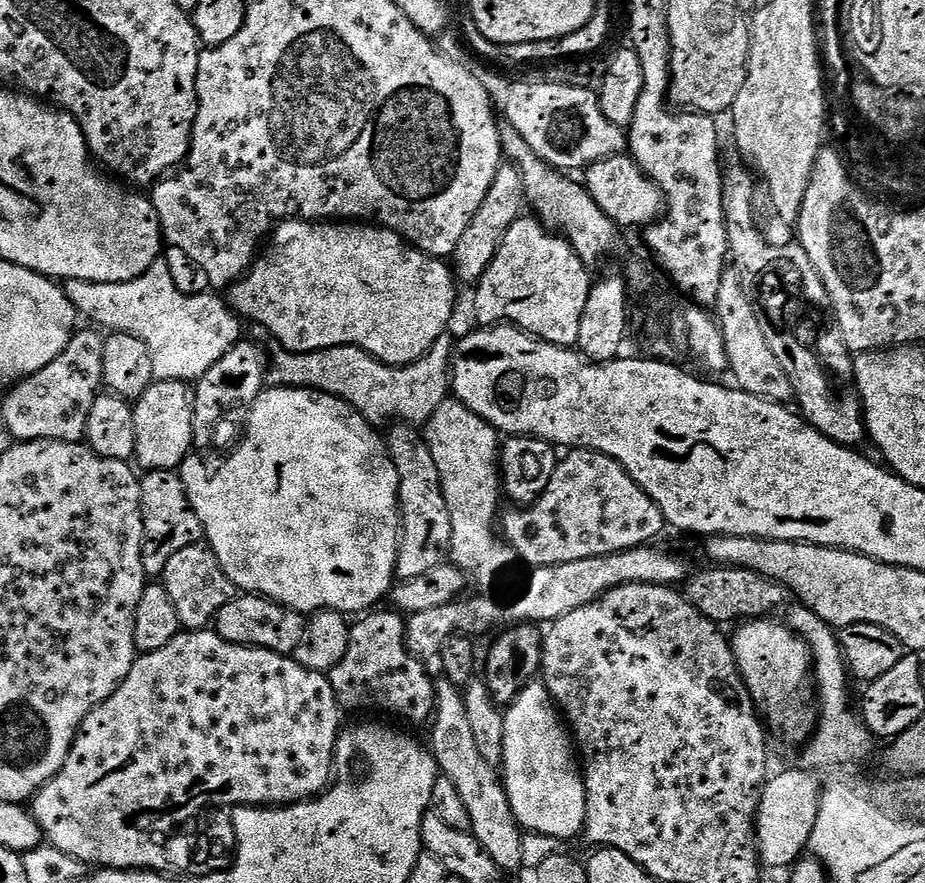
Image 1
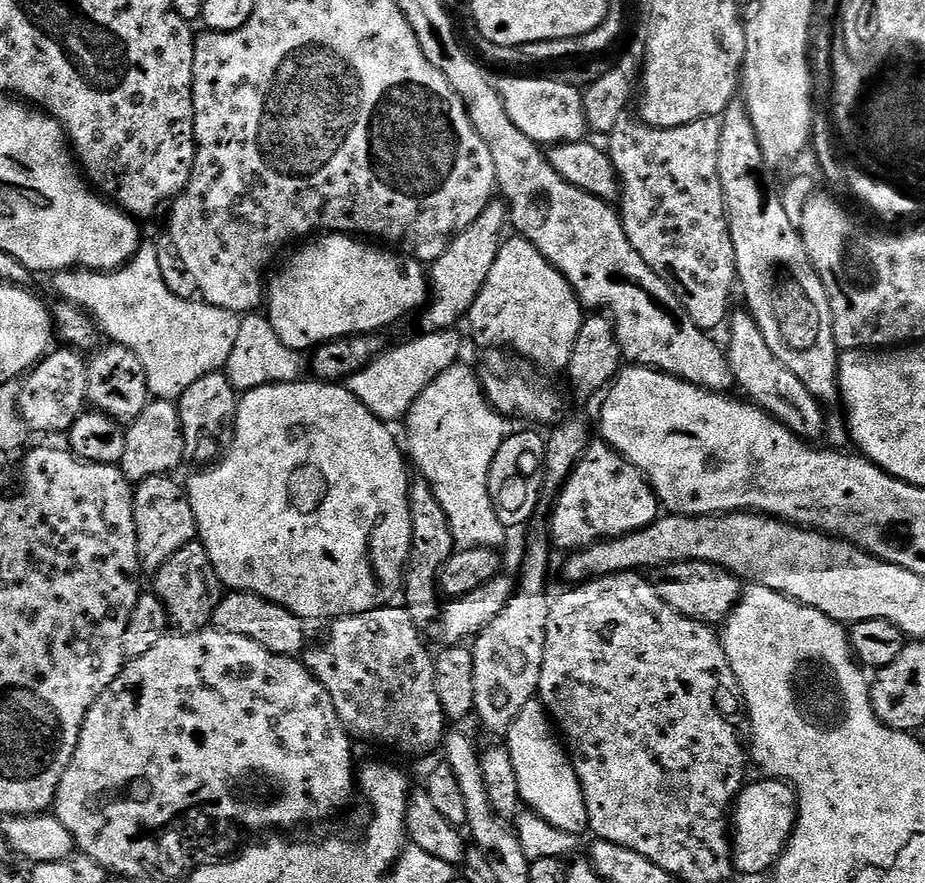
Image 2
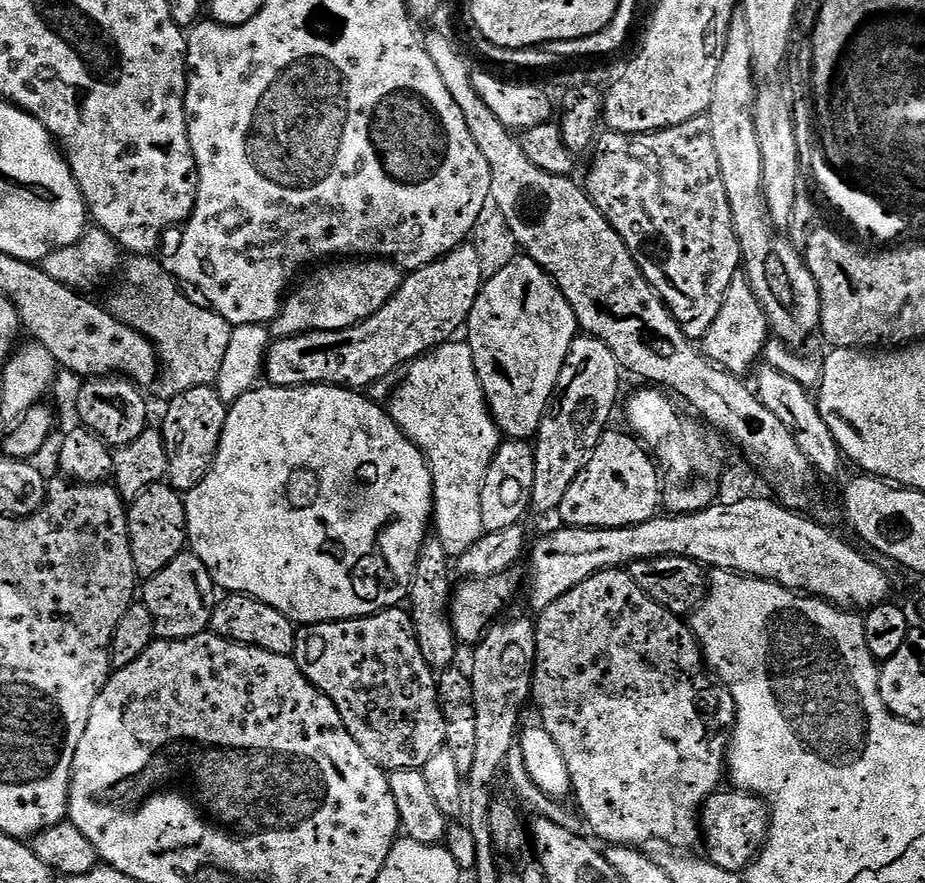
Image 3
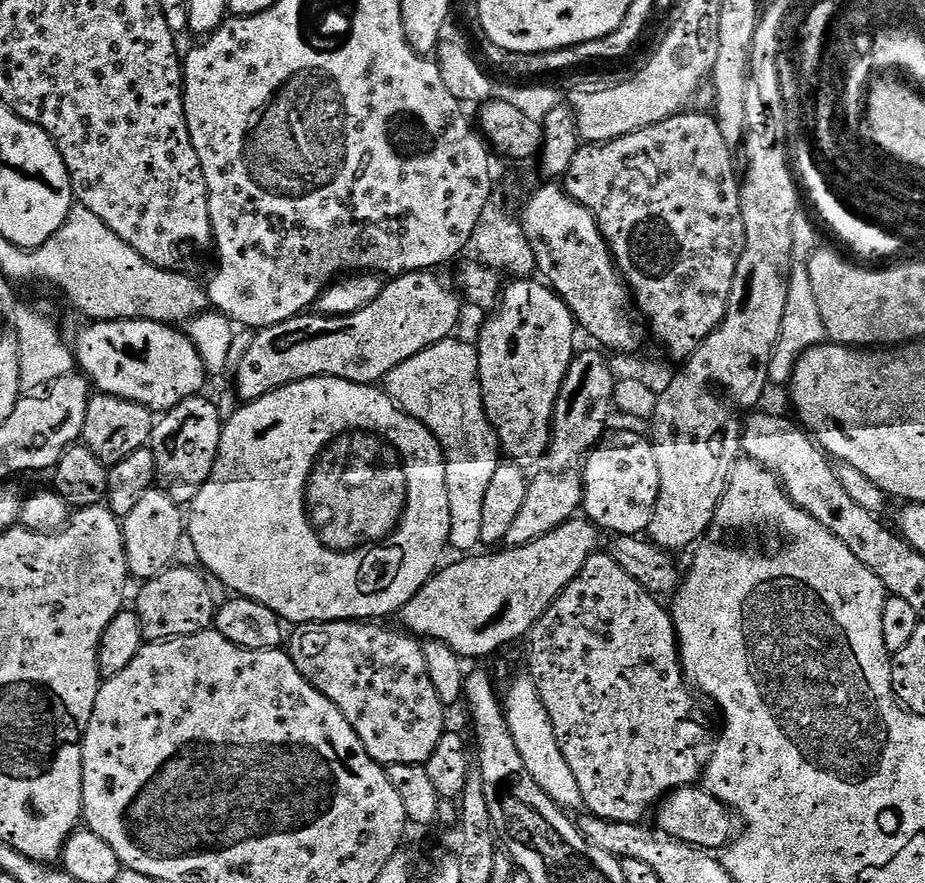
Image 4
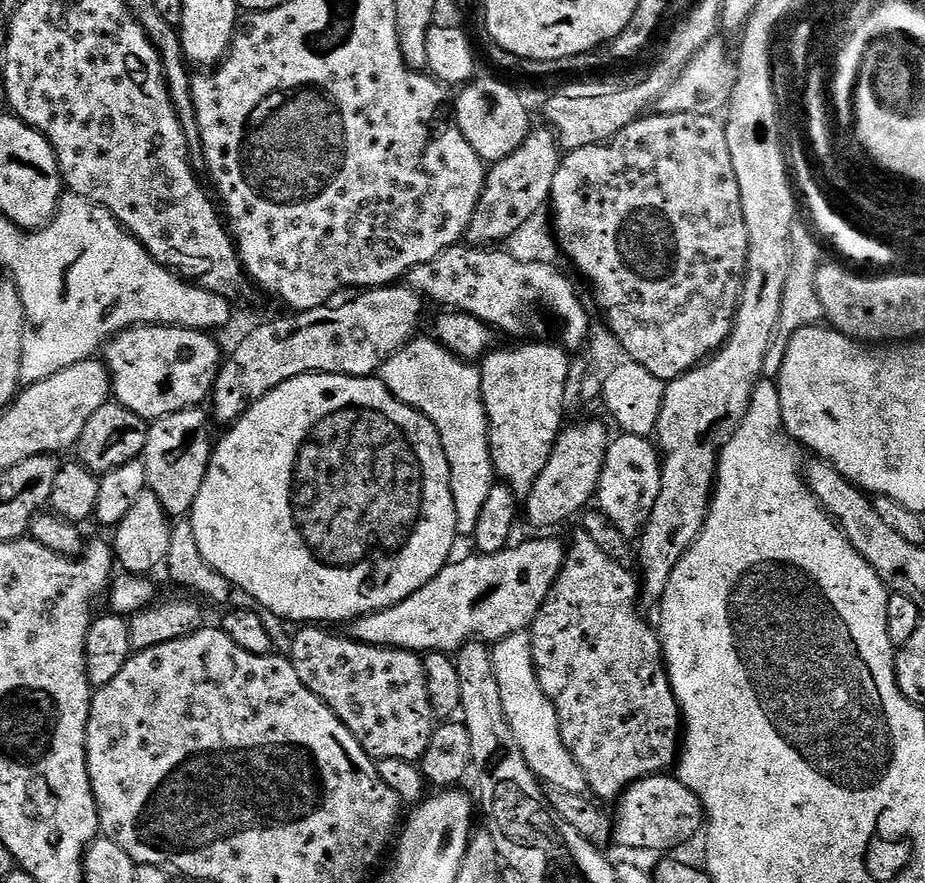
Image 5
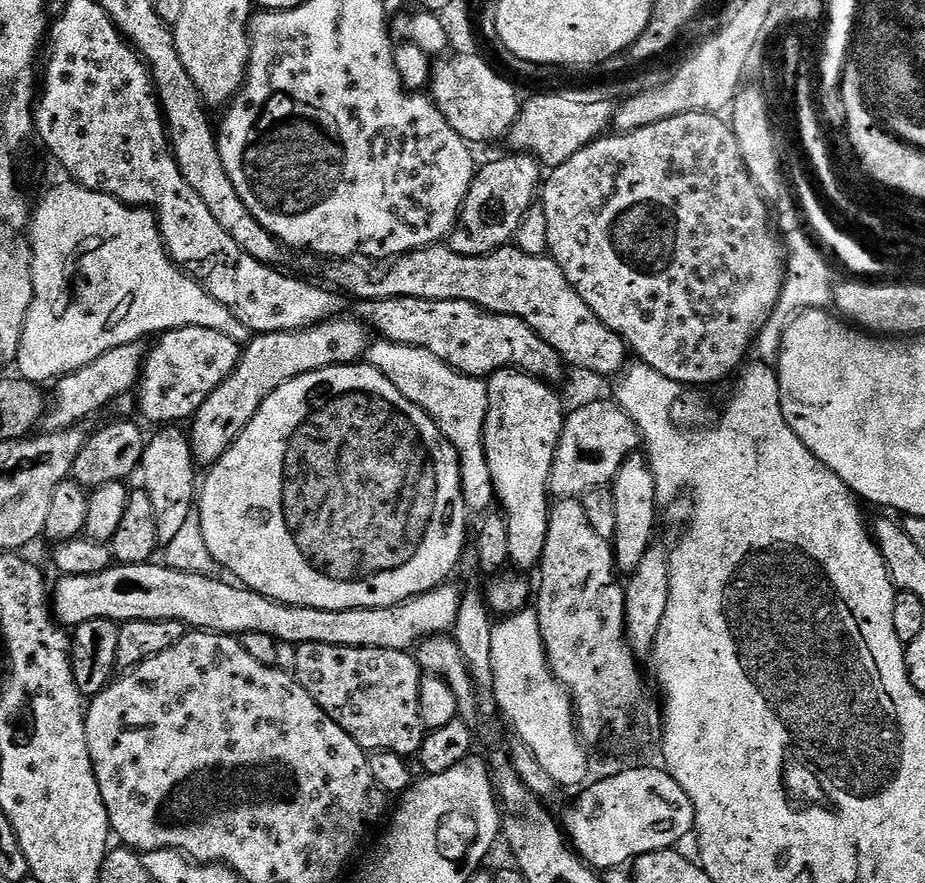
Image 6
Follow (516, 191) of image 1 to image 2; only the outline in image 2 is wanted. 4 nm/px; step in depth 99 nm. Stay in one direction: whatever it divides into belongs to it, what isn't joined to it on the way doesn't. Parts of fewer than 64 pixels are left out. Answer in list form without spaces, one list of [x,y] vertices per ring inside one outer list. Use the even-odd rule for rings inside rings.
[[[494,198],[488,203],[486,210],[482,210],[482,214],[478,214],[478,218],[474,218],[472,225],[465,232],[453,236],[452,245],[437,260],[431,261],[430,303],[422,312],[424,332],[446,332],[455,329],[457,327],[456,323],[459,320],[461,323],[467,317],[468,311],[474,306],[474,298],[478,298],[482,286],[486,286],[486,278],[490,278],[490,266],[494,266],[494,262],[498,258],[498,250],[506,236],[504,227],[507,229],[509,224],[510,217],[507,203],[503,199]]]

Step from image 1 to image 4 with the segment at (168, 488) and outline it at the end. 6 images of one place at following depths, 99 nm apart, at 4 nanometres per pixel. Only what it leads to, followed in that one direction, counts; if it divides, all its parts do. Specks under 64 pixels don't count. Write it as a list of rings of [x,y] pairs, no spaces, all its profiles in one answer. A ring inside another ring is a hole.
[[[159,486],[146,490],[142,499],[134,505],[134,510],[122,518],[122,523],[126,566],[133,581],[153,580],[176,564],[175,547],[178,540],[186,535],[186,516],[181,505],[176,504],[174,498],[167,496]]]

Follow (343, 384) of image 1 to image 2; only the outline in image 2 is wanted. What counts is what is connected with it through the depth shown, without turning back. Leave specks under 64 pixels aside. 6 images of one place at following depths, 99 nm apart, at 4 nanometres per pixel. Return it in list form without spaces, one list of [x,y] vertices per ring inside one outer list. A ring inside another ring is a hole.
[[[248,314],[241,319],[238,338],[234,341],[234,350],[230,350],[226,365],[226,375],[229,382],[236,387],[237,393],[243,394],[267,384],[294,384],[305,372],[305,357],[286,346],[282,338],[274,334],[274,326],[267,315]],[[456,330],[424,332],[417,340],[408,340],[405,344],[390,349],[389,352],[388,349],[381,351],[380,355],[370,361],[361,372],[356,372],[353,376],[348,377],[346,386],[358,398],[358,402],[362,402],[362,406],[369,408],[379,420],[403,421],[418,396],[422,394],[422,390],[426,390],[426,386],[430,382],[434,382],[434,378],[438,378],[438,374],[442,374],[442,370],[450,370],[450,366],[461,359],[458,333],[459,331]]]

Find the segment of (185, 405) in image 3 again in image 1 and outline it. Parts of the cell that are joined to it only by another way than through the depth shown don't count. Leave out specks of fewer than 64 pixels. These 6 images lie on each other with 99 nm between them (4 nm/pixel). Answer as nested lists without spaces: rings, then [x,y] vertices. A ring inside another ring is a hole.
[[[238,342],[206,374],[201,380],[195,381],[194,399],[194,426],[192,434],[197,449],[204,448],[212,436],[212,427],[223,418],[227,412],[240,412],[252,407],[252,403],[260,397],[266,387],[266,356],[259,352],[252,344]]]

